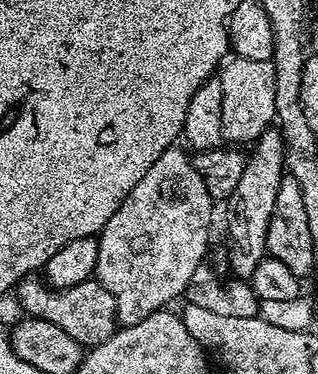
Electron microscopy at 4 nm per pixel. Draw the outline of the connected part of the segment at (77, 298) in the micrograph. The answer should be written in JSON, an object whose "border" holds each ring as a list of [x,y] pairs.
{"border":[[[38,275],[24,276],[17,285],[19,304],[24,308],[28,317],[53,322],[53,326],[61,326],[69,338],[73,338],[84,346],[94,346],[105,342],[117,330],[115,318],[115,299],[105,286],[92,278],[77,286],[68,288],[53,288],[46,279]]]}

